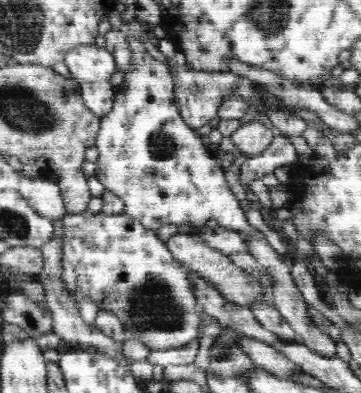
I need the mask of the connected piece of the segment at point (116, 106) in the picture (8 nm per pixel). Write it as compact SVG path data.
M127 36L131 49L131 70L124 75L123 83L116 87L112 109L100 117L100 127L94 144L99 152L96 161L97 179L103 186L123 200L123 213L136 218L145 228L157 230L161 226L177 226L180 230L207 226L209 220L217 220L218 224L245 237L249 245L249 254L253 255L265 273L273 279L273 305L283 315L283 318L298 334L300 342L307 348L327 357L335 357L337 342L320 328L317 328L309 318L308 305L303 299L291 278L289 262L281 259L279 254L269 245L261 231L255 229L245 217L243 208L229 188L225 180L225 170L220 162L203 144L203 138L191 128L181 116L179 105L175 103L173 77L167 64L156 61L144 48L140 38Z

